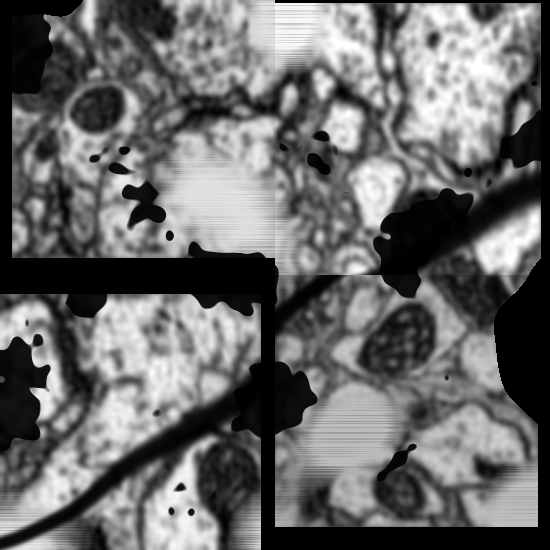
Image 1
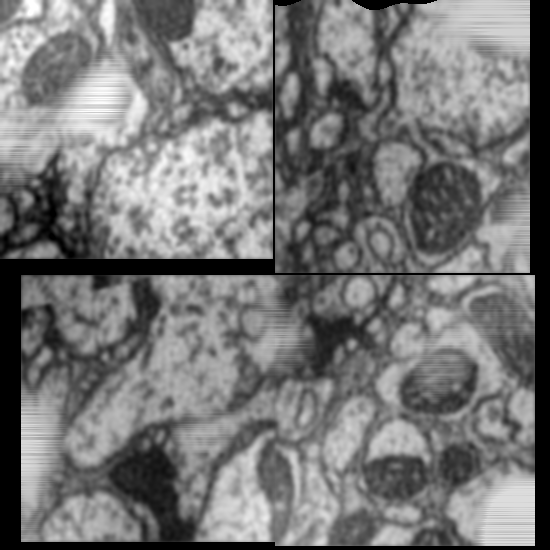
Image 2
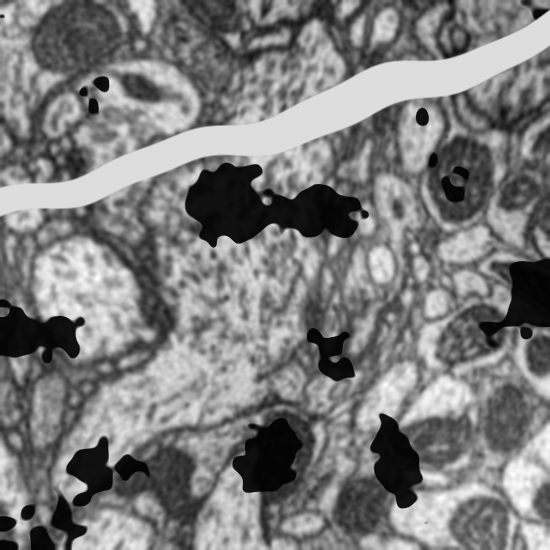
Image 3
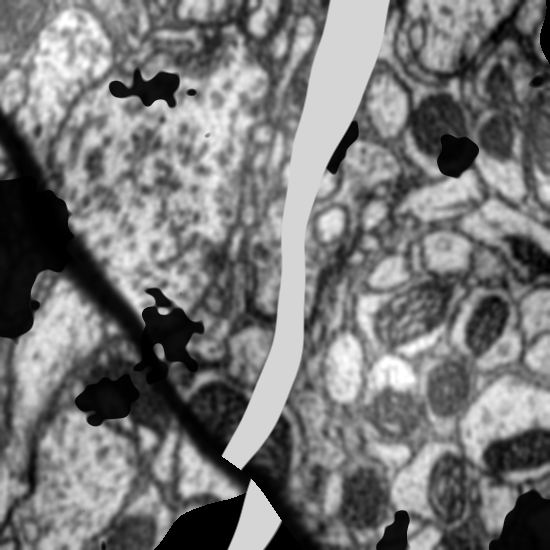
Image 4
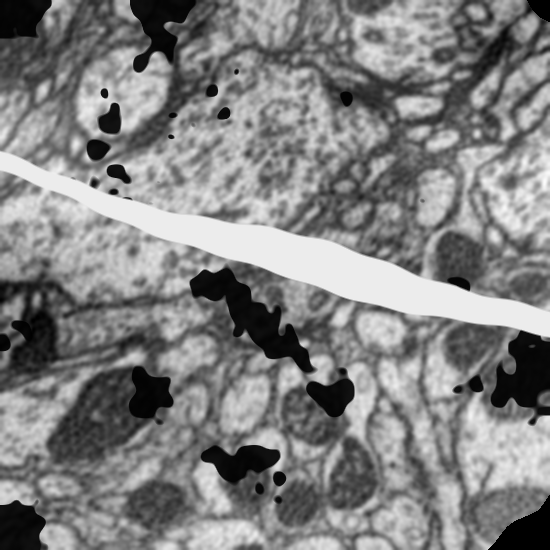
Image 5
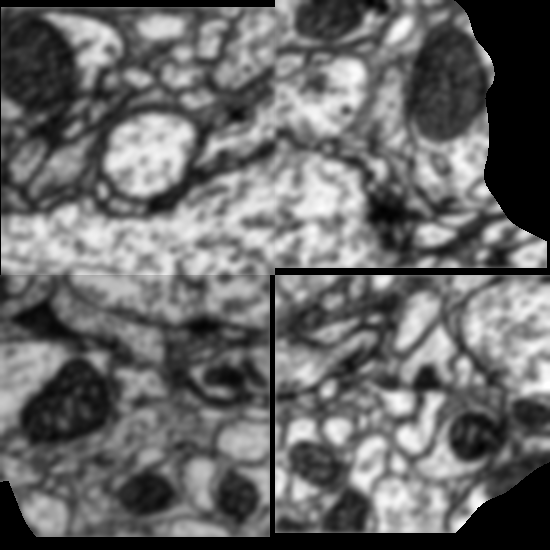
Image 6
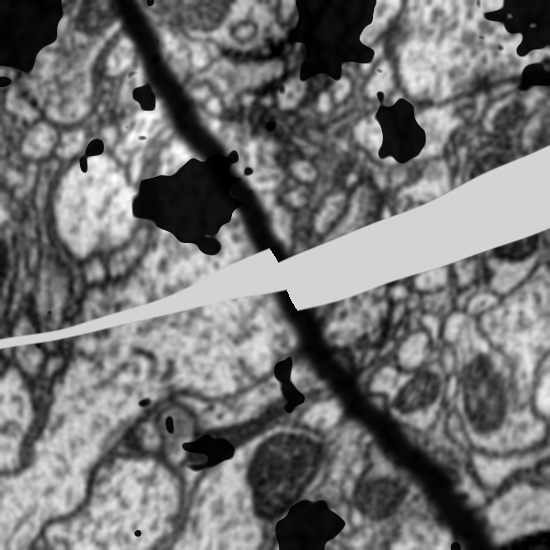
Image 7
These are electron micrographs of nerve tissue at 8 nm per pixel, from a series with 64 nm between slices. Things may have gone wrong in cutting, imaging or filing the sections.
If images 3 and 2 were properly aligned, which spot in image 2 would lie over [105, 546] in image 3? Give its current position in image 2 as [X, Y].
[106, 529]

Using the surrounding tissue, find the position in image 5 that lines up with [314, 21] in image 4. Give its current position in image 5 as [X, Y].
[461, 141]

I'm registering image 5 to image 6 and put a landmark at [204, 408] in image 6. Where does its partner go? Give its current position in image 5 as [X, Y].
[245, 357]

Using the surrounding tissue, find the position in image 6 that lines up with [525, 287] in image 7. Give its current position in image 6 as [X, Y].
[429, 486]

